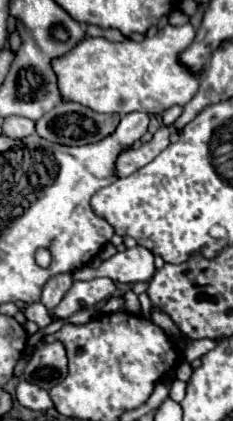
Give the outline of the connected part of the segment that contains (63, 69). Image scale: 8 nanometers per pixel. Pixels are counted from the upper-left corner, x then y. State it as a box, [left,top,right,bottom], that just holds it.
[52,23,198,115]

